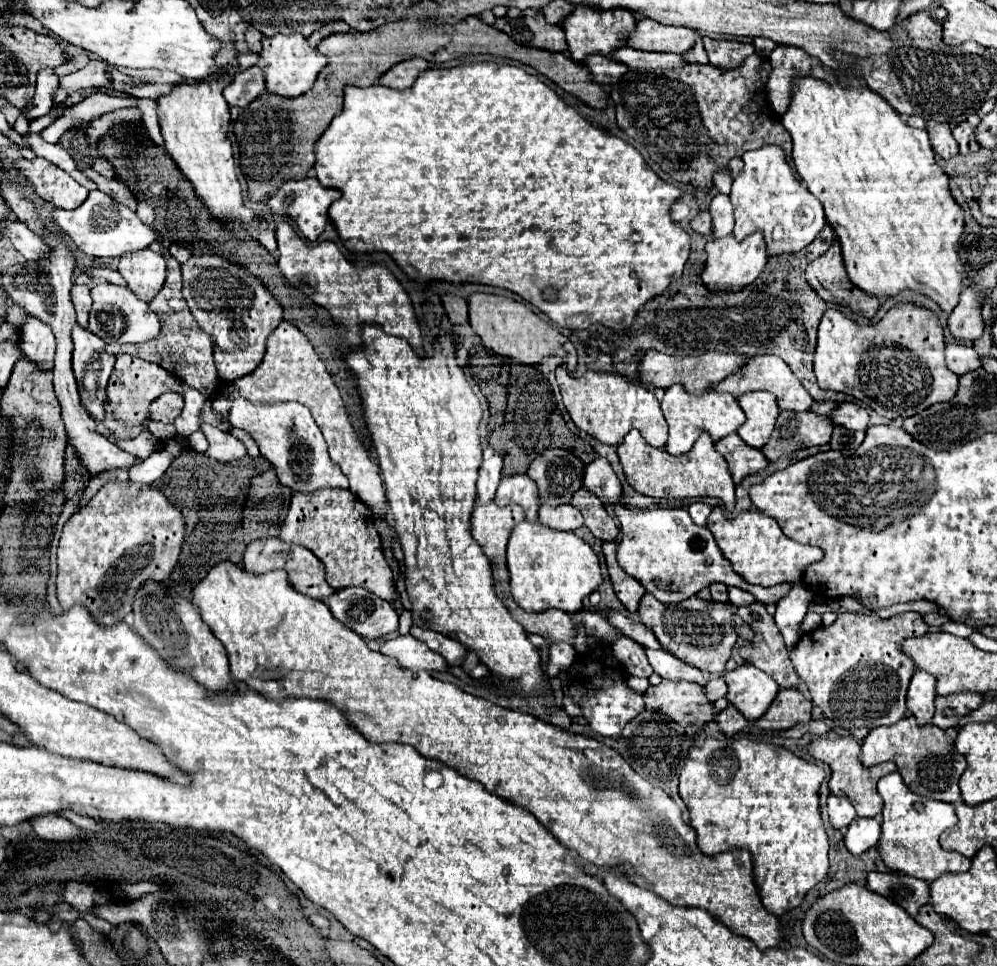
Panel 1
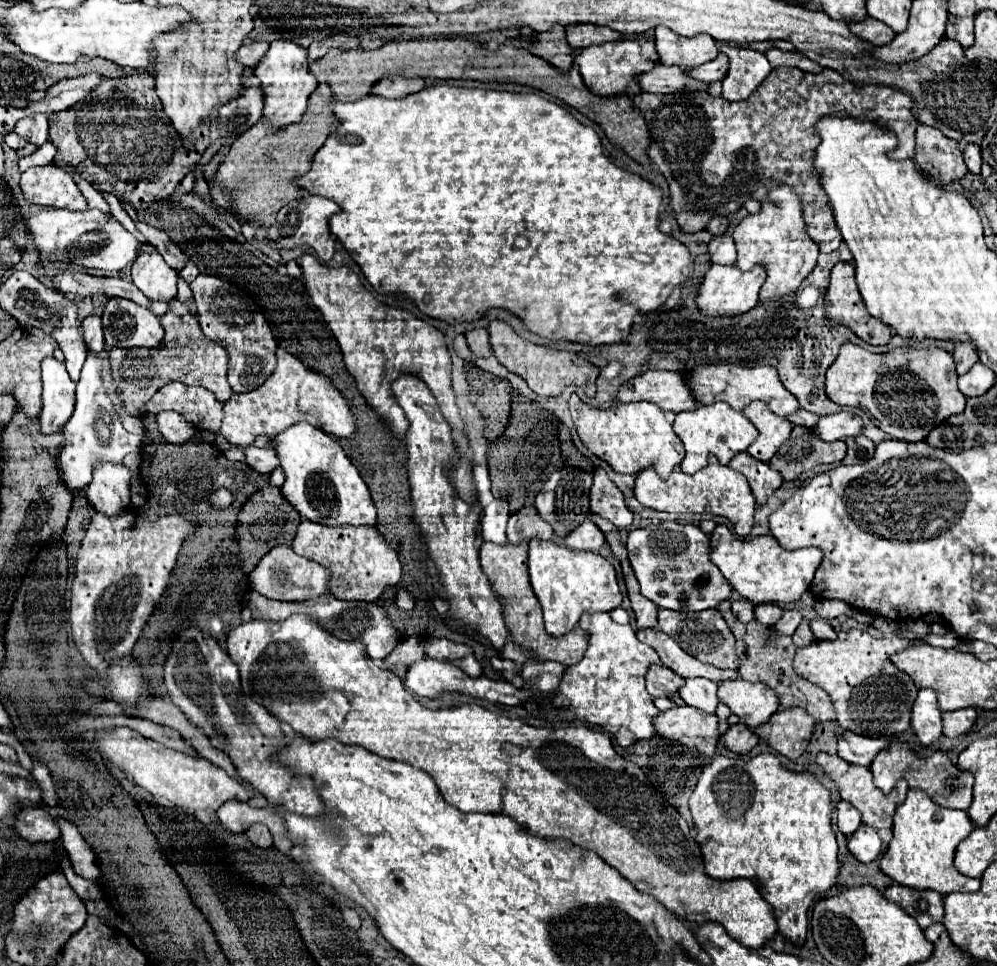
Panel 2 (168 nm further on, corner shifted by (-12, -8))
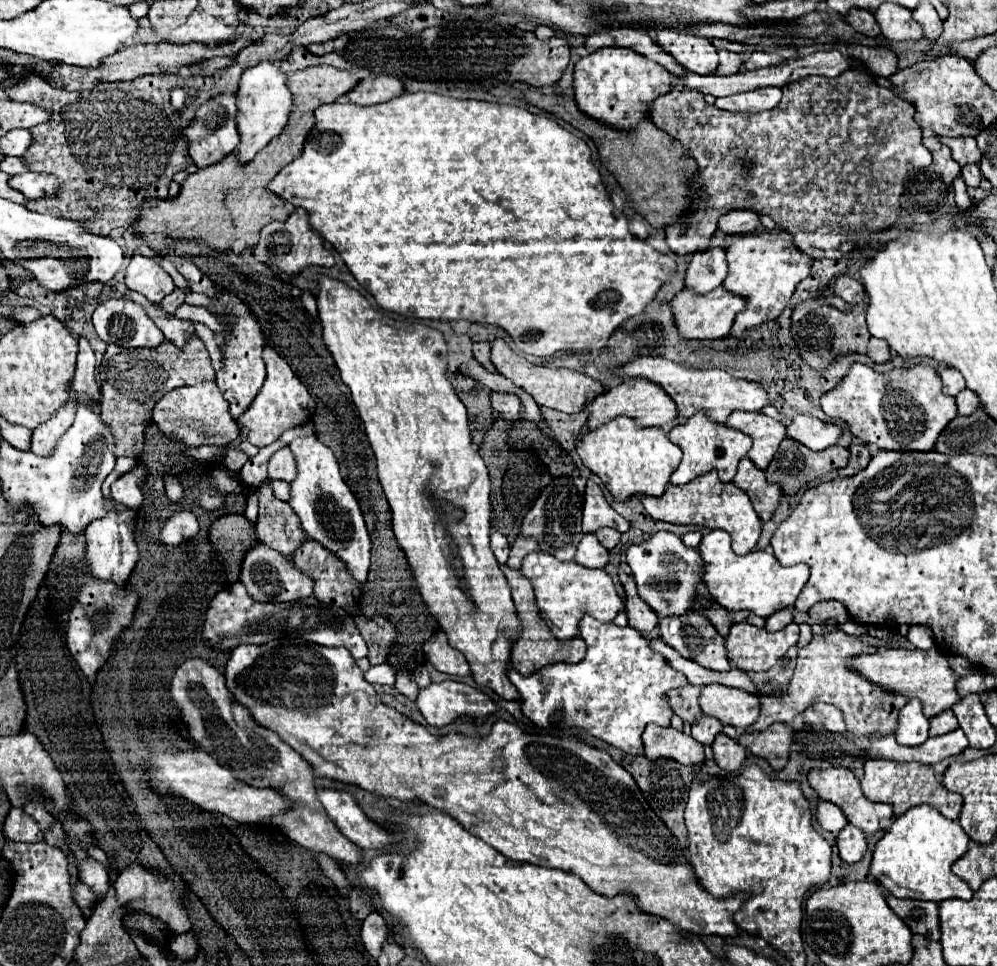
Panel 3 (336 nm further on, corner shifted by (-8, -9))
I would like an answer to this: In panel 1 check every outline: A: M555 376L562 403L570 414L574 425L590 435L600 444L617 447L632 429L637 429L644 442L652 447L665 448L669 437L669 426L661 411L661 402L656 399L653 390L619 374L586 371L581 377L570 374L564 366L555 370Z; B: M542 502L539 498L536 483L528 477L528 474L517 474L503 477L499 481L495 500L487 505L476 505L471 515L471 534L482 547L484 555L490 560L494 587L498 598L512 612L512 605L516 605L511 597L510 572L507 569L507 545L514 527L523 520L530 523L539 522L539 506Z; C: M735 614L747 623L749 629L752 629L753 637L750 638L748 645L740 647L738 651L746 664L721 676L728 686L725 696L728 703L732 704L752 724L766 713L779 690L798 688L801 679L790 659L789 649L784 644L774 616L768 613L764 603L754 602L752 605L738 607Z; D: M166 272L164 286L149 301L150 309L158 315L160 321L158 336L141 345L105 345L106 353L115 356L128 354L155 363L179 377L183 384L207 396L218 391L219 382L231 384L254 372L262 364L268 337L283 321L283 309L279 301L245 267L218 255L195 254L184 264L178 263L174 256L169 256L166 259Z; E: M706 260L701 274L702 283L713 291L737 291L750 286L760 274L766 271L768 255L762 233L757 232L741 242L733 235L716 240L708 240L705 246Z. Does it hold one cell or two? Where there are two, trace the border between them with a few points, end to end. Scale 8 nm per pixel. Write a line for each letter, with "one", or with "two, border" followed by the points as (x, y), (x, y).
A: one
B: two, border (494, 501), (499, 505), (516, 503), (523, 511), (525, 519)
C: two, border (746, 664), (749, 663), (764, 670), (781, 688)
D: two, border (181, 264), (182, 296), (195, 323), (210, 337), (212, 342), (212, 358), (219, 381)
E: one

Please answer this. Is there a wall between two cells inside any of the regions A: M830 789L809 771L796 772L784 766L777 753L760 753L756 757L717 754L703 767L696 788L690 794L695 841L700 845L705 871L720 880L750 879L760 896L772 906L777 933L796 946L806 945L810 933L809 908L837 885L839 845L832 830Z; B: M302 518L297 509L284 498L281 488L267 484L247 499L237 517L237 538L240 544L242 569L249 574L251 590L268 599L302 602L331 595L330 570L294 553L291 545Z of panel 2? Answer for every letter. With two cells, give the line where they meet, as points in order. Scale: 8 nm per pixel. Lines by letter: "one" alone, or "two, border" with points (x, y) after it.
A: one
B: two, border (290, 546), (285, 544), (274, 546), (253, 567), (249, 574)

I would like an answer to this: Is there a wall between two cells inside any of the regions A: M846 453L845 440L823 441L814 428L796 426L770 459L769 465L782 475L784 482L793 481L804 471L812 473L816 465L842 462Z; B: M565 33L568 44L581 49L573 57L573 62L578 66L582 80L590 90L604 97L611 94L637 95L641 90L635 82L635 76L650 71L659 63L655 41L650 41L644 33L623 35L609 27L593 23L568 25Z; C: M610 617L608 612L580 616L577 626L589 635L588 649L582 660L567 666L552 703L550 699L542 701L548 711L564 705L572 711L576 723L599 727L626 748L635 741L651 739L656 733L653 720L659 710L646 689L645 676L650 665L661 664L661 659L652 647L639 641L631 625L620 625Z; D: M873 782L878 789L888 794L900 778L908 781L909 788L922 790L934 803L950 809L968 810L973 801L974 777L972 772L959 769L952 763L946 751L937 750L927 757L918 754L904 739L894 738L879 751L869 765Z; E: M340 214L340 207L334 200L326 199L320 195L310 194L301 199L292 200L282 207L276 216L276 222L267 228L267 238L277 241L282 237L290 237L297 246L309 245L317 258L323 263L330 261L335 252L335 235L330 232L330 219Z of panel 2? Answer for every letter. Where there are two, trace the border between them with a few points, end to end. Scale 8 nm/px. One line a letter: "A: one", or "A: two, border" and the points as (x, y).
A: one
B: two, border (624, 35), (614, 40), (586, 45), (581, 49)
C: one
D: one
E: one

